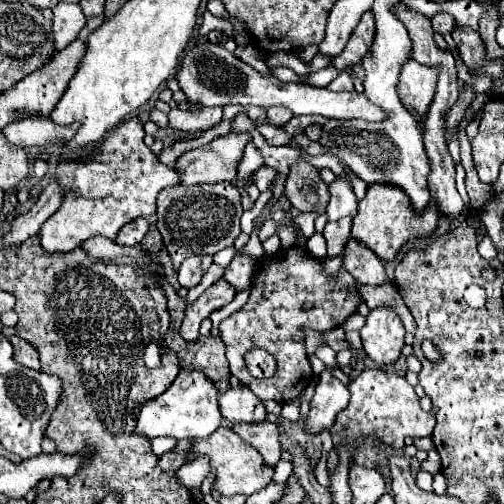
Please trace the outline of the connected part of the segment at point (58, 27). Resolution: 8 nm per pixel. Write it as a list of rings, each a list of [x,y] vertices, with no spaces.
[[[59,2],[53,8],[53,14],[55,14],[53,32],[55,32],[57,50],[63,50],[67,44],[71,44],[77,38],[87,18],[79,4],[67,4],[67,2]]]

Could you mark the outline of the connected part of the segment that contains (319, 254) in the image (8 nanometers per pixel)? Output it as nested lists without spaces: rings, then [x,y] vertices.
[[[315,232],[315,234],[307,240],[307,250],[309,250],[315,258],[323,258],[323,256],[325,256],[325,238],[323,238],[323,234]]]

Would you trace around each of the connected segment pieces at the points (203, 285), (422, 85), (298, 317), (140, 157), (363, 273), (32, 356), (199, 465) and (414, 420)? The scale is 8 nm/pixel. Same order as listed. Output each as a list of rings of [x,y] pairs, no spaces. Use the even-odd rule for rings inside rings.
[[[211,264],[211,268],[207,270],[207,274],[203,276],[203,280],[195,286],[195,288],[191,288],[189,290],[189,294],[187,294],[187,298],[185,298],[185,302],[187,304],[191,304],[203,290],[207,290],[213,282],[217,282],[219,278],[223,278],[223,274],[225,274],[225,268],[223,266],[219,266],[219,264]]]
[[[409,60],[401,68],[397,94],[407,108],[417,112],[419,116],[425,116],[433,100],[435,84],[437,84],[437,70]]]
[[[289,248],[281,258],[265,262],[265,266],[257,262],[253,290],[247,304],[219,324],[221,340],[227,346],[231,374],[237,376],[239,382],[247,384],[261,400],[285,404],[299,398],[313,376],[305,352],[305,330],[327,332],[341,326],[357,310],[359,302],[361,296],[349,290],[345,282],[323,274],[319,260],[315,260],[307,250]],[[305,304],[311,304],[311,308],[305,308]],[[255,348],[267,350],[277,360],[277,370],[271,378],[253,378],[249,374],[245,354]]]
[[[129,118],[129,120],[121,122],[115,130],[111,130],[107,134],[107,138],[103,138],[101,144],[97,146],[99,162],[107,162],[117,174],[117,180],[111,186],[113,192],[107,198],[103,198],[103,204],[93,204],[93,200],[77,196],[71,182],[59,182],[59,180],[63,180],[61,178],[63,164],[61,164],[61,170],[57,166],[55,182],[65,190],[65,194],[63,194],[63,202],[61,202],[59,210],[55,214],[51,214],[39,230],[41,246],[47,252],[71,252],[71,250],[79,248],[79,244],[83,244],[85,240],[95,238],[95,236],[105,236],[109,240],[115,240],[121,226],[125,226],[127,222],[131,222],[137,216],[151,216],[155,212],[155,200],[163,188],[175,186],[181,182],[179,172],[173,166],[161,164],[159,158],[145,146],[143,138],[145,138],[145,130],[143,130],[141,120]]]
[[[353,236],[347,240],[343,250],[343,268],[363,284],[381,284],[387,276],[383,260]]]
[[[11,336],[9,340],[11,340],[13,348],[15,348],[13,356],[15,356],[17,362],[21,362],[23,366],[33,368],[33,370],[39,370],[41,368],[39,366],[39,354],[37,354],[37,350],[27,340],[23,340],[21,336]]]
[[[195,456],[191,462],[185,462],[179,470],[177,470],[177,476],[181,480],[183,486],[187,488],[195,488],[195,486],[201,486],[203,478],[209,474],[209,456]]]
[[[367,368],[363,370],[351,384],[349,384],[351,400],[349,406],[337,414],[337,420],[331,428],[333,436],[339,436],[341,440],[357,440],[357,438],[379,438],[385,446],[403,448],[403,440],[407,436],[411,438],[423,438],[431,436],[435,428],[435,416],[431,412],[423,412],[419,406],[419,398],[413,390],[413,386],[397,374]]]

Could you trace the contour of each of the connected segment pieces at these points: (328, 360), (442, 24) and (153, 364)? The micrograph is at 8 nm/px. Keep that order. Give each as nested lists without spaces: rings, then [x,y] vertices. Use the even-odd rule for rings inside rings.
[[[327,344],[317,346],[315,356],[317,356],[319,360],[323,360],[323,364],[327,364],[329,368],[339,368],[339,364],[337,364],[337,352],[335,352],[331,346],[327,346]]]
[[[439,12],[439,14],[435,14],[435,16],[431,18],[431,22],[433,22],[433,30],[439,32],[439,34],[451,32],[451,30],[455,28],[455,18],[453,18],[451,14],[447,14],[447,12]]]
[[[155,340],[147,342],[143,362],[145,362],[147,368],[159,368],[161,366],[161,348],[159,348],[159,344]]]

